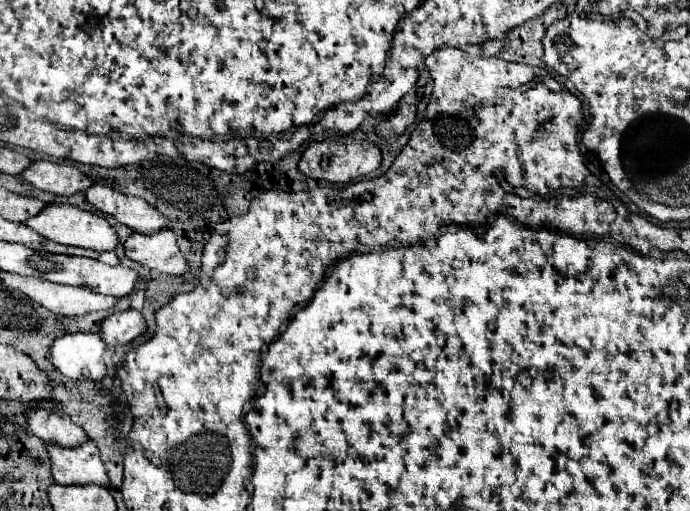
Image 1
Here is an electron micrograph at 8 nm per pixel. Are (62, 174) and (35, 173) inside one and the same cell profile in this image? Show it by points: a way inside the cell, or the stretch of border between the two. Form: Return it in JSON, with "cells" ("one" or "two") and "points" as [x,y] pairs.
{"cells":"one","points":[[49,168]]}

